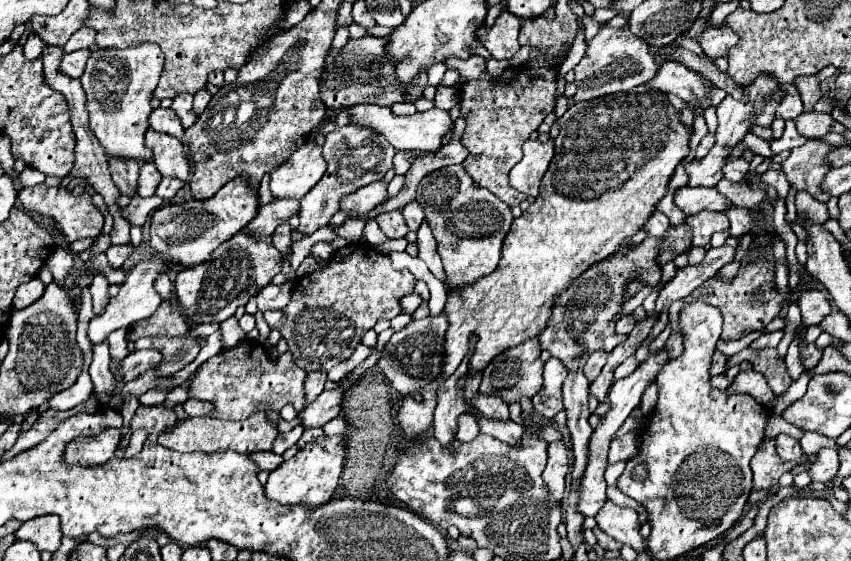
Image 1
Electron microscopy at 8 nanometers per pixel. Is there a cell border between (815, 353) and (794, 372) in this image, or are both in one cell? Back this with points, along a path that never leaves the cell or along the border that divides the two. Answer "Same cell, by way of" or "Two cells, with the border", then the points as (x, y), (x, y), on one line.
Two cells, with the border (801, 343), (799, 344), (799, 354), (801, 354), (801, 362), (805, 367), (805, 371)

